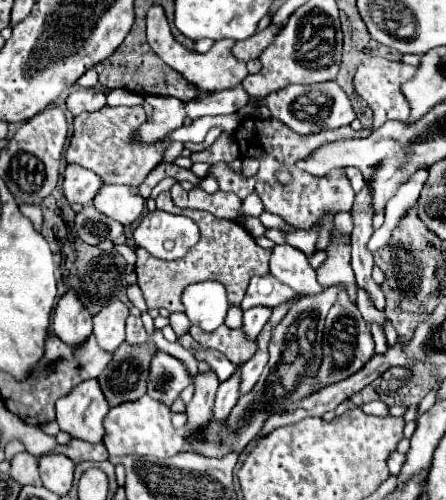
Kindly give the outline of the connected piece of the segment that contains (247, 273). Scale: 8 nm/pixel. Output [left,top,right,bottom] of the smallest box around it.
[135,192,272,312]

